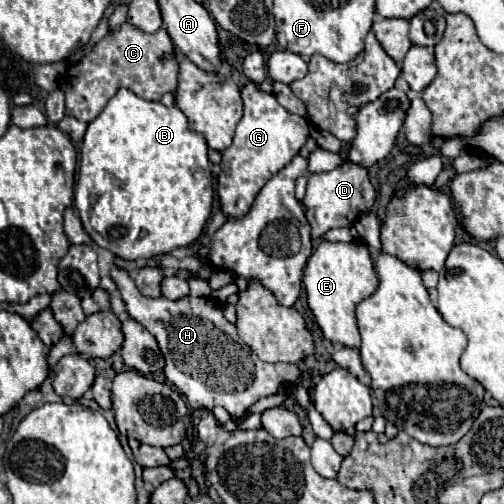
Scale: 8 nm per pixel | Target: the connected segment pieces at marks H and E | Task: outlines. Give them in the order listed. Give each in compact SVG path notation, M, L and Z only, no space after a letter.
M112 266L110 268L110 278L116 282L120 294L122 294L122 300L126 304L126 310L128 314L140 322L156 340L158 340L158 346L166 358L166 368L164 368L164 374L166 374L166 382L176 386L178 392L184 396L184 400L188 402L188 406L192 410L202 410L202 408L208 408L212 410L214 406L222 406L230 416L234 418L240 418L242 414L246 414L246 410L260 398L264 396L272 396L278 392L280 384L282 382L296 382L302 372L296 364L268 364L268 362L262 362L242 340L240 336L236 334L236 326L230 324L224 314L222 314L222 308L216 300L212 298L194 298L194 296L186 296L182 300L168 300L164 296L160 298L148 298L148 296L142 296L134 284L134 280L130 278L130 274L118 266Z
M322 240L318 248L312 252L312 256L308 258L302 282L306 288L308 308L312 310L312 316L320 326L324 338L344 348L358 348L360 334L358 334L354 310L356 304L372 296L372 292L376 292L378 288L378 278L374 272L368 246L364 242L344 244L344 242Z

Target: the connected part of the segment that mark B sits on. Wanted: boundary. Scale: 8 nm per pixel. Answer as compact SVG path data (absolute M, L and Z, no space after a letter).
M120 88L88 124L80 148L74 206L88 236L124 260L150 258L192 244L210 218L215 195L208 151L204 136L188 128L188 118L180 108L166 108L162 102L144 100Z

